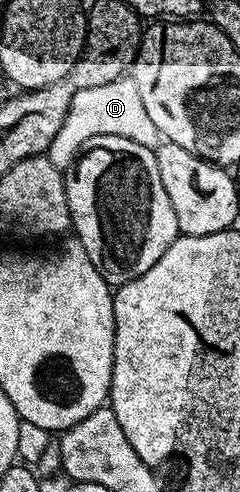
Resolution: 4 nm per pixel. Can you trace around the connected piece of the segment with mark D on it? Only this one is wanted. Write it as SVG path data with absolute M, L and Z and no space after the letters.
M124 78L105 82L105 86L93 86L89 90L81 90L71 99L63 125L47 147L45 155L51 159L53 166L65 170L75 161L79 148L86 140L97 134L117 134L121 138L129 138L133 142L141 142L141 146L156 149L161 143L157 126L149 119L149 113L141 102L141 94L137 94L134 79Z

